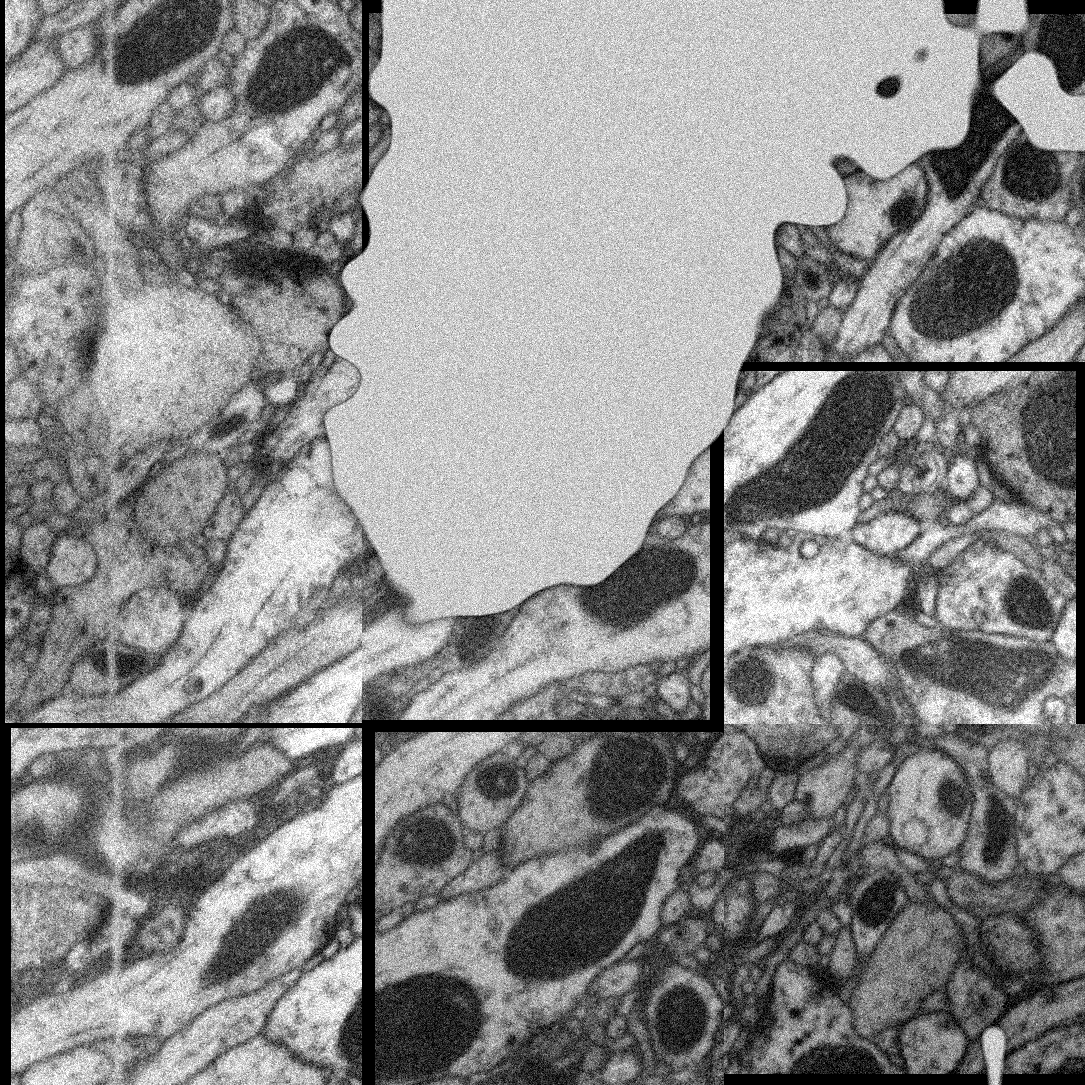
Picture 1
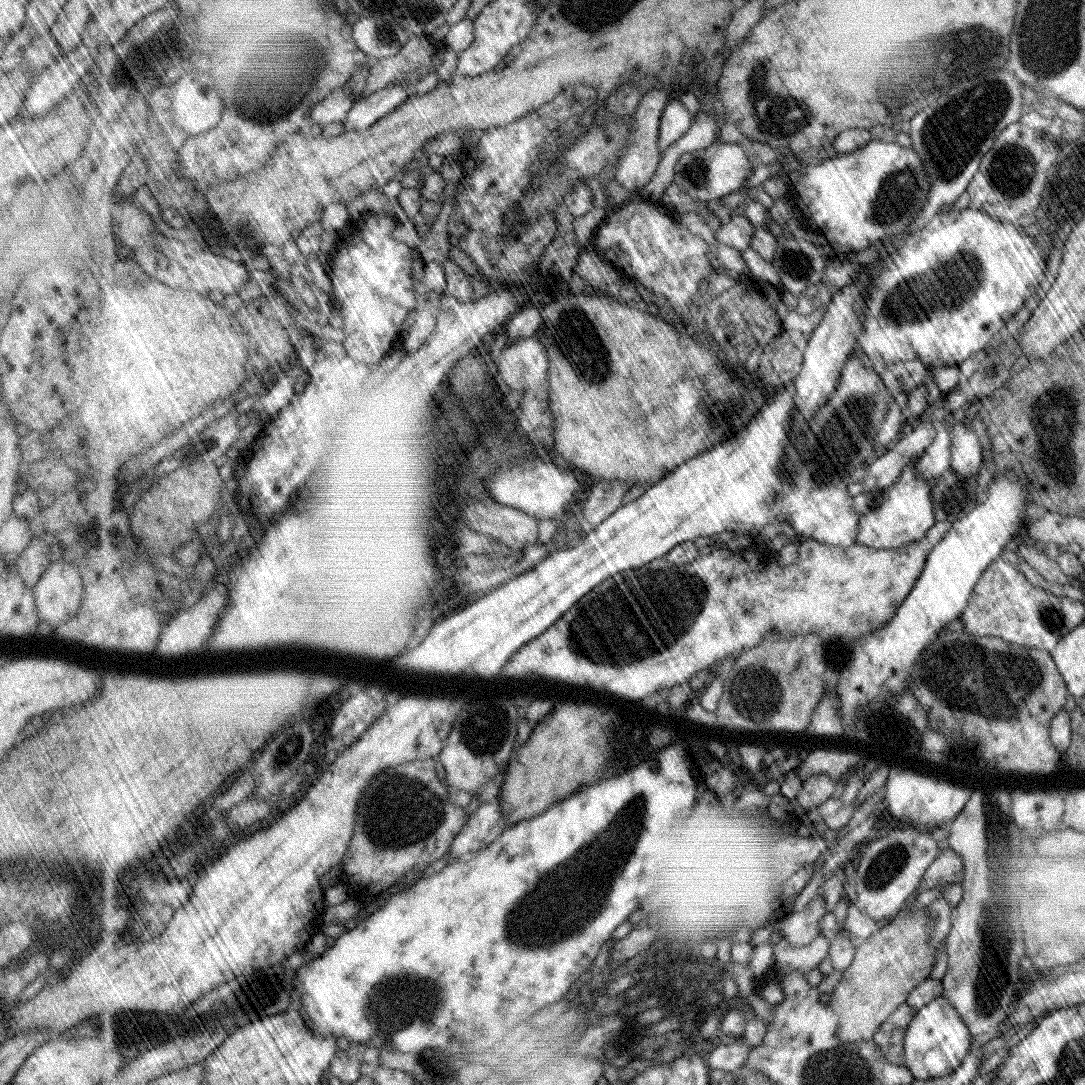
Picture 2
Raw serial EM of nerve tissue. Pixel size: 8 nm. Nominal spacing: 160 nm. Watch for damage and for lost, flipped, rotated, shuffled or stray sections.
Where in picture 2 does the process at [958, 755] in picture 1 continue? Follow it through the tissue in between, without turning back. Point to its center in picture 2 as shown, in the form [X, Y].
[986, 941]

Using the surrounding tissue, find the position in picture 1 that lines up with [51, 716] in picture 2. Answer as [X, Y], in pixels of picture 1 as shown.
[57, 751]

